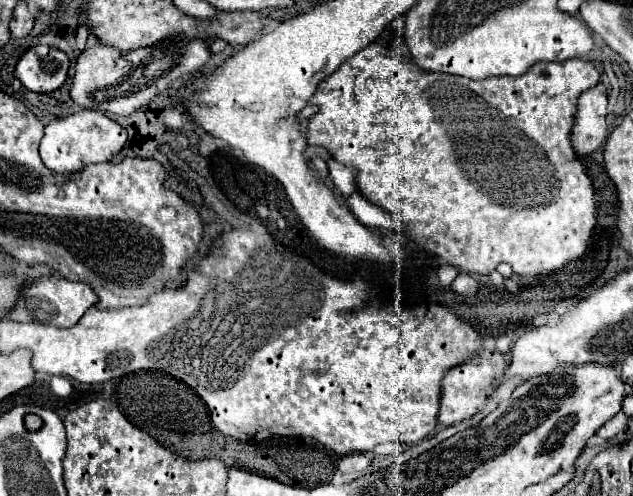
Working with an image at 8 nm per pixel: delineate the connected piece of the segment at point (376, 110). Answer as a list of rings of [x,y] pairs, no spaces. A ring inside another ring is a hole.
[[[370,44],[360,52],[356,52],[354,56],[350,56],[346,64],[342,64],[332,76],[328,76],[326,80],[322,80],[322,84],[318,84],[316,94],[310,98],[310,104],[318,106],[318,114],[310,120],[306,138],[310,146],[322,146],[332,154],[334,160],[352,166],[358,172],[356,184],[362,196],[402,216],[402,220],[408,226],[406,236],[410,240],[418,242],[428,252],[444,258],[450,266],[458,268],[460,272],[488,274],[500,262],[508,262],[516,274],[540,276],[564,266],[572,258],[582,256],[582,252],[586,252],[590,232],[596,224],[594,190],[578,156],[572,150],[570,130],[572,130],[572,120],[574,120],[572,116],[576,112],[578,96],[584,90],[594,88],[598,82],[600,82],[600,72],[596,70],[596,66],[592,62],[578,62],[578,60],[538,62],[526,74],[516,78],[502,76],[502,78],[486,78],[486,80],[466,80],[450,74],[420,72],[412,64],[412,60],[404,60],[380,44]]]

